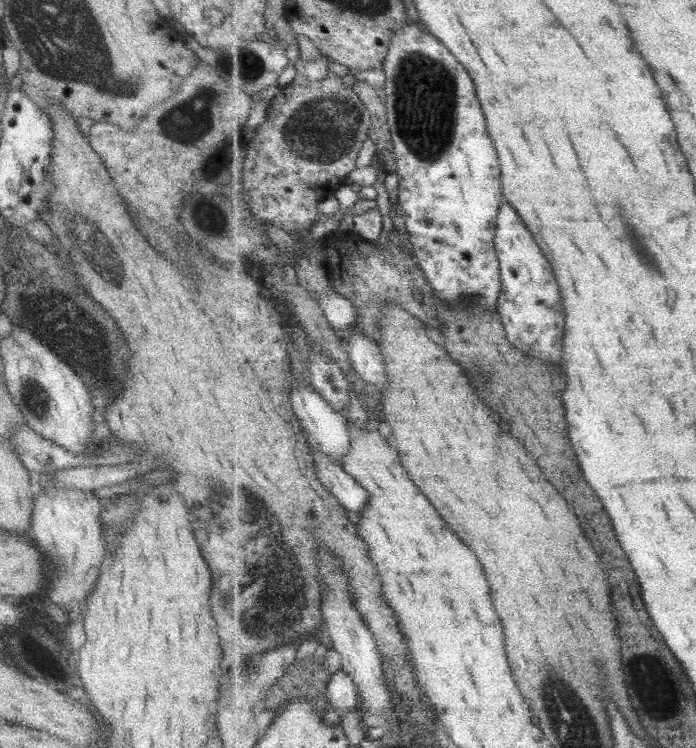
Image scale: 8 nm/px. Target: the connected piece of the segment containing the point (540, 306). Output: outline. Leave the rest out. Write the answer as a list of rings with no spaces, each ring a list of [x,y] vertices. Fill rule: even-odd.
[[[511,204],[502,206],[499,213],[496,248],[502,268],[502,295],[497,309],[509,341],[537,360],[563,366],[565,306],[557,276],[541,246],[535,242],[533,234]]]

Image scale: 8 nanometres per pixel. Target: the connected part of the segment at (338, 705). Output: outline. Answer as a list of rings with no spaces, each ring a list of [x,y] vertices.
[[[337,671],[326,688],[329,705],[335,710],[340,719],[349,714],[351,708],[361,704],[357,685],[345,671]]]

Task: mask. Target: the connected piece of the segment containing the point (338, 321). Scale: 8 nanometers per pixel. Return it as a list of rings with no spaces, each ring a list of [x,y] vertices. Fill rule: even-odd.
[[[327,290],[318,296],[320,306],[331,326],[337,330],[351,330],[357,326],[357,308],[345,296]]]

